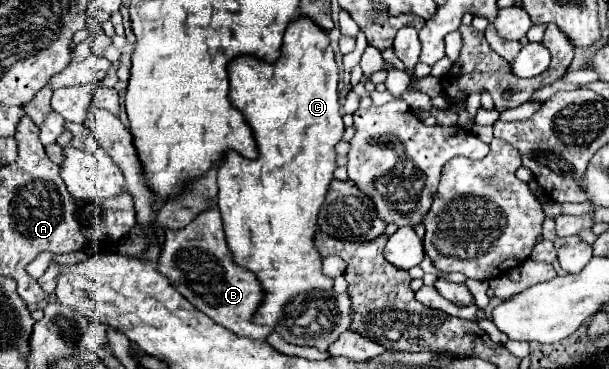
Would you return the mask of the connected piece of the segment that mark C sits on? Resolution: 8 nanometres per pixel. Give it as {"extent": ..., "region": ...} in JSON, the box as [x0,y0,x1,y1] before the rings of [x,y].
{"extent":[218,18,352,352],"region":[[[298,18],[294,20],[286,34],[284,34],[284,44],[282,44],[282,54],[278,58],[276,64],[264,64],[262,60],[256,60],[252,56],[242,56],[238,60],[234,60],[230,66],[230,100],[232,104],[236,104],[236,108],[246,116],[248,124],[252,126],[252,132],[254,132],[254,138],[256,138],[256,144],[258,144],[258,160],[246,160],[242,158],[240,154],[236,152],[228,152],[228,158],[224,158],[224,162],[220,164],[220,170],[218,170],[218,210],[222,214],[222,222],[224,222],[224,232],[226,232],[226,244],[228,244],[228,250],[234,258],[234,262],[246,270],[252,270],[256,278],[260,278],[262,282],[262,288],[264,288],[264,300],[260,302],[260,308],[256,310],[256,316],[254,320],[258,324],[266,324],[266,326],[272,326],[274,332],[278,332],[288,344],[296,344],[296,346],[314,346],[318,348],[320,352],[328,350],[328,346],[332,342],[338,340],[338,336],[342,332],[346,332],[350,328],[350,320],[352,320],[352,302],[348,300],[348,294],[336,294],[336,296],[316,296],[320,292],[328,292],[332,294],[332,286],[334,286],[334,280],[330,276],[326,276],[322,272],[322,258],[320,254],[316,252],[316,246],[314,246],[314,236],[318,232],[316,228],[316,220],[318,220],[318,212],[320,212],[320,206],[324,204],[324,196],[328,192],[328,184],[334,180],[334,170],[336,170],[336,144],[342,140],[342,134],[344,134],[344,122],[342,122],[342,114],[340,114],[340,100],[338,100],[338,66],[336,66],[336,60],[334,60],[334,52],[330,48],[330,40],[328,40],[328,34],[324,30],[320,30],[314,22],[310,22],[308,18]]]}

